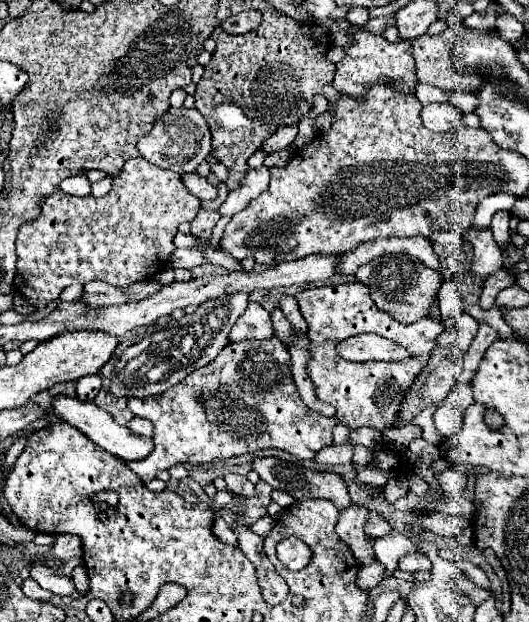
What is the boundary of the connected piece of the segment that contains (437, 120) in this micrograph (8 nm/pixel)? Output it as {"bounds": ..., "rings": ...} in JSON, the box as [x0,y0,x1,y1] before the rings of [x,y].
{"bounds":[422,105,464,133],"rings":[[[426,105],[422,109],[422,123],[434,133],[446,133],[454,129],[464,129],[464,119],[462,111],[456,109],[454,105]]]}

